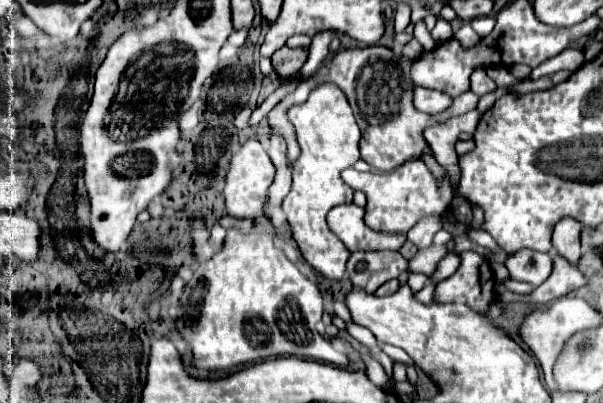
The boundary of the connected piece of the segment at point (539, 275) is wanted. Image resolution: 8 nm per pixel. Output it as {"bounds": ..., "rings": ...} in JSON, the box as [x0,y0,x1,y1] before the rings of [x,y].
{"bounds":[505,249,551,287],"rings":[[[521,249],[521,251],[513,253],[511,257],[507,257],[505,267],[507,267],[511,279],[525,281],[525,283],[537,287],[551,273],[551,255],[531,251],[531,249]]]}

